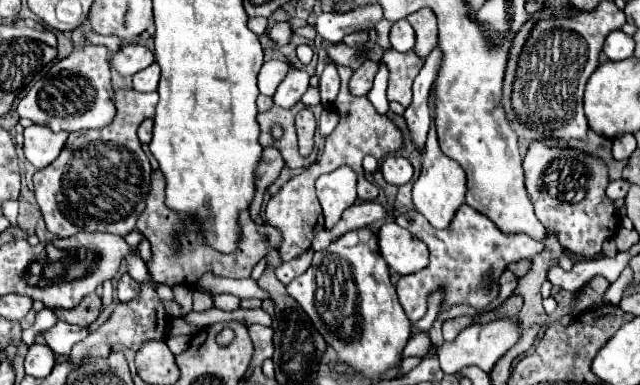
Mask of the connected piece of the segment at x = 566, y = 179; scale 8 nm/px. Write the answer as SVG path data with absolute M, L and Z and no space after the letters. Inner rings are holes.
M535 141L523 159L523 169L527 195L539 221L547 229L553 229L559 243L569 251L583 257L599 255L601 245L619 229L617 209L605 195L605 187L609 183L605 161L579 149L551 147L543 141Z

